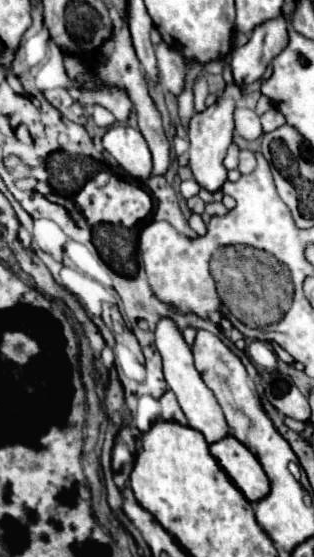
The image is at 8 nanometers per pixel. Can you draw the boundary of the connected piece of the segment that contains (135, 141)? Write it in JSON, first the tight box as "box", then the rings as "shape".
{"box":[103,123,151,179],"shape":[[[119,123],[111,125],[103,135],[103,147],[131,177],[147,179],[151,175],[151,151],[139,129]]]}

